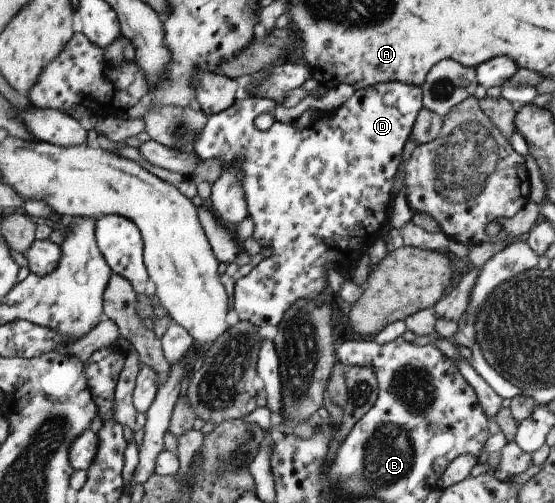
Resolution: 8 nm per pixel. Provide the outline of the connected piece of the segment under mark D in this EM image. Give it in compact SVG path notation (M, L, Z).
M402 81L381 82L370 88L356 90L348 100L331 112L322 112L317 116L314 115L310 123L304 128L298 127L297 119L294 123L281 123L275 121L273 125L266 131L260 131L256 127L256 117L262 113L273 114L276 111L277 103L272 99L252 98L241 96L230 109L222 111L217 115L210 116L205 129L202 129L202 135L196 141L196 153L202 160L217 159L223 171L226 171L230 165L234 165L234 169L242 169L244 175L244 191L246 191L246 203L248 203L248 213L250 219L254 222L253 239L255 239L261 247L272 248L273 253L262 259L246 276L236 280L233 287L233 310L232 315L235 321L248 321L254 325L263 327L272 325L278 327L285 319L286 313L298 303L298 301L316 301L320 300L320 295L326 291L328 286L328 277L326 276L326 266L331 265L333 270L339 272L348 272L351 265L356 266L360 257L368 253L368 249L374 245L374 241L384 239L386 224L391 225L392 209L395 209L395 199L397 195L392 195L392 185L394 185L394 177L398 173L398 167L402 165L402 155L404 155L404 147L408 137L414 131L414 123L418 113L424 108L423 103L423 87L408 85Z

